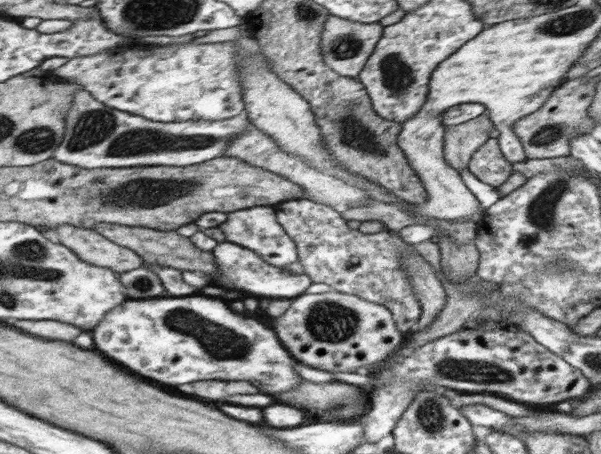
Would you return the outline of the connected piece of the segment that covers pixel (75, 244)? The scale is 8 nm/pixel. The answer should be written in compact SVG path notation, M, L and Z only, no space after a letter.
M61 225L55 229L59 242L77 252L83 261L109 267L119 274L143 268L145 258L129 247L123 247L96 229Z

